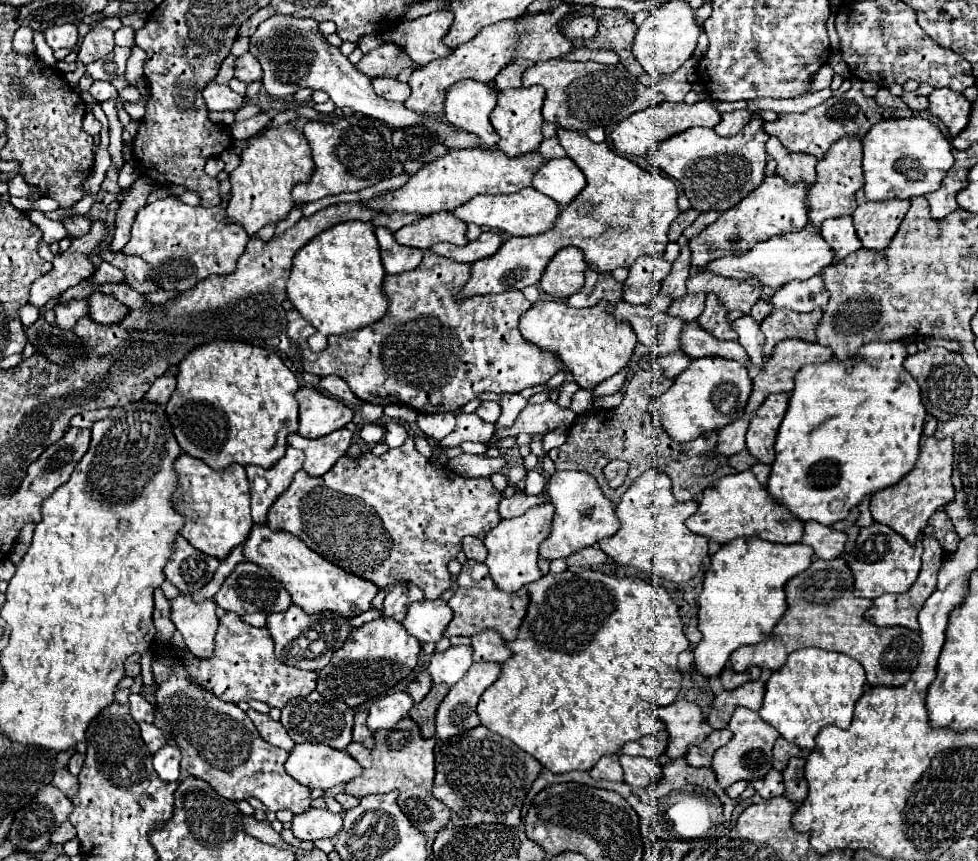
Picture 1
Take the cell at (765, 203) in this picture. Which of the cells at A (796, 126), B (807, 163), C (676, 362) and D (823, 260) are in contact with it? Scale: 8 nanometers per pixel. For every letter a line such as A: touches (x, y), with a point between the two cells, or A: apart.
A: apart
B: touches (792, 182)
C: apart
D: touches (753, 246)

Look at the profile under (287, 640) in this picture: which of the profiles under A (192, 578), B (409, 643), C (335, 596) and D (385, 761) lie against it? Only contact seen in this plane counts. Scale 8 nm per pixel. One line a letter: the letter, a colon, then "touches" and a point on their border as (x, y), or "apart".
A: apart
B: touches (335, 652)
C: touches (320, 611)
D: apart

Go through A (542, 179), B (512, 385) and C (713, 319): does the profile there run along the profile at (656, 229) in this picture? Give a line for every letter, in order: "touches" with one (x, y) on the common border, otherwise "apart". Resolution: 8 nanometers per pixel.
A: touches (582, 174)
B: touches (479, 294)
C: apart

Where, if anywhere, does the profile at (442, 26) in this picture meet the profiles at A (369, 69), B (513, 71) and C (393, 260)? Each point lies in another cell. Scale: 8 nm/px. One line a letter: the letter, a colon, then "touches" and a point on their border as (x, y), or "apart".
A: touches (404, 52)
B: apart
C: apart

